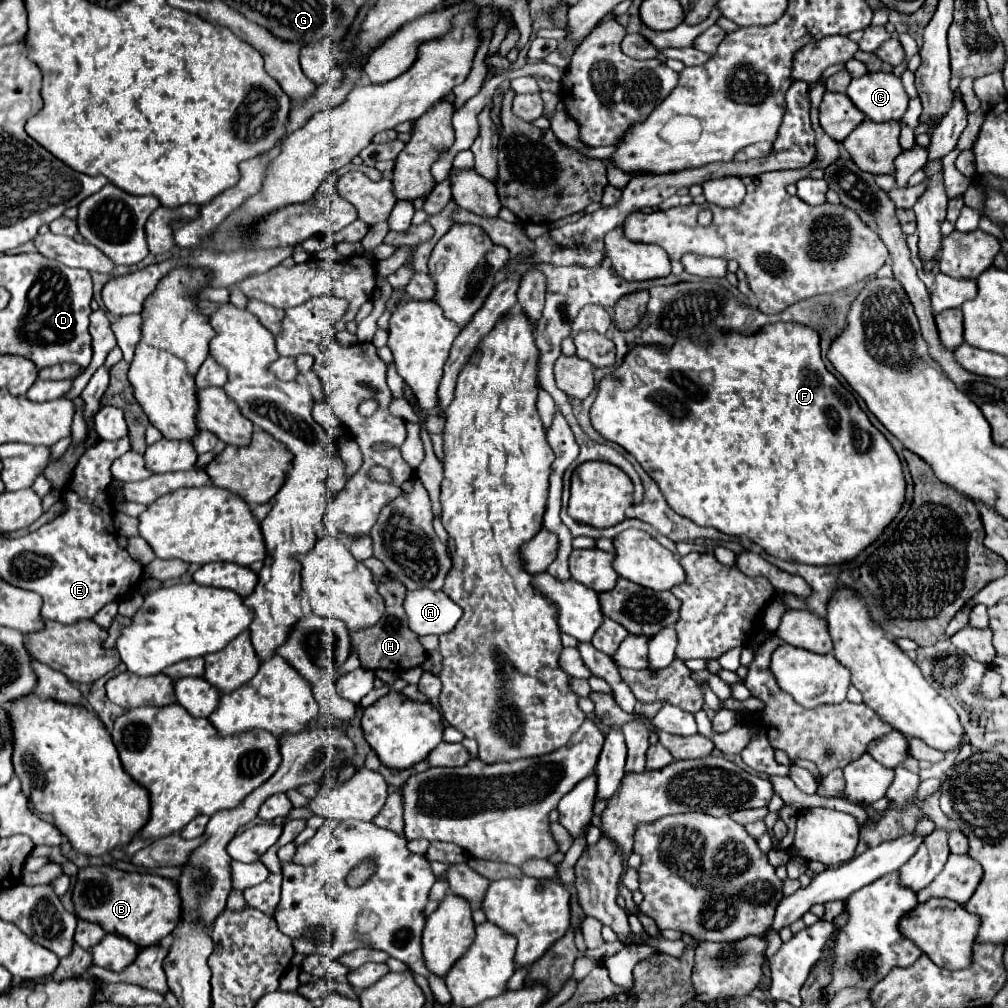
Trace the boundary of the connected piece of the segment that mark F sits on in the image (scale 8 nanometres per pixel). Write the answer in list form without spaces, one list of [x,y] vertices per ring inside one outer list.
[[[776,322],[776,324],[768,324],[764,330],[760,330],[760,334],[754,334],[754,336],[742,336],[742,334],[708,334],[706,336],[700,336],[696,340],[692,338],[682,338],[680,342],[676,342],[676,346],[672,346],[670,352],[664,352],[656,346],[642,346],[642,348],[636,348],[632,350],[626,358],[624,358],[624,364],[620,368],[616,368],[610,376],[606,376],[602,382],[600,382],[600,390],[598,390],[598,396],[590,408],[590,418],[592,418],[592,426],[596,432],[600,432],[606,440],[610,442],[616,442],[620,444],[626,452],[630,452],[638,464],[654,478],[654,482],[660,486],[660,490],[664,492],[664,498],[668,500],[668,504],[672,506],[672,510],[676,510],[680,516],[686,516],[690,518],[692,522],[696,522],[698,526],[710,526],[710,528],[716,528],[720,530],[722,534],[728,534],[728,536],[748,536],[752,542],[756,542],[760,548],[766,550],[766,554],[774,556],[774,558],[780,558],[780,560],[788,560],[788,562],[802,562],[802,564],[846,564],[850,560],[854,560],[860,552],[864,552],[868,546],[872,546],[884,532],[886,528],[894,522],[894,518],[898,516],[898,512],[902,510],[904,506],[904,500],[906,500],[906,480],[904,480],[904,472],[902,472],[902,464],[900,464],[900,458],[898,454],[894,452],[894,448],[890,446],[890,442],[886,440],[886,436],[876,430],[868,416],[864,414],[864,410],[858,406],[856,398],[838,382],[838,378],[834,374],[830,374],[824,366],[824,360],[822,360],[822,354],[820,354],[820,336],[816,334],[816,330],[808,328],[808,326],[796,326],[792,322]]]

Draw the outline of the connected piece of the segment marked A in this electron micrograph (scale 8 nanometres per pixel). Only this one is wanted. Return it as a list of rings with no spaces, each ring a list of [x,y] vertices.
[[[428,588],[408,590],[404,610],[410,620],[410,630],[418,636],[450,632],[462,616],[462,610],[444,592]]]

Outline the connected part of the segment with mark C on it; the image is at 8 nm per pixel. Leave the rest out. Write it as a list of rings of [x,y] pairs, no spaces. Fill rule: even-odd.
[[[868,72],[852,78],[846,94],[852,104],[874,122],[900,120],[910,100],[900,78],[886,72]]]

